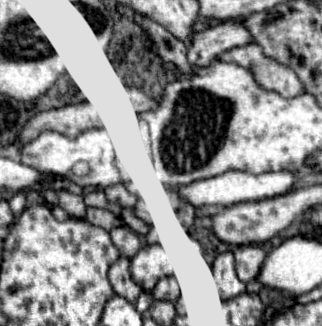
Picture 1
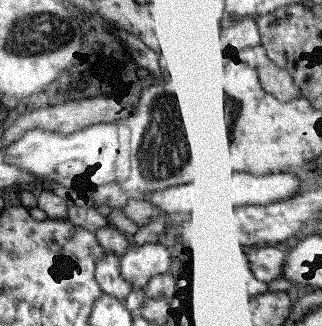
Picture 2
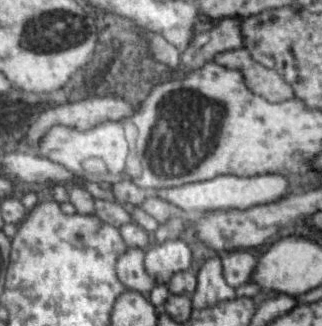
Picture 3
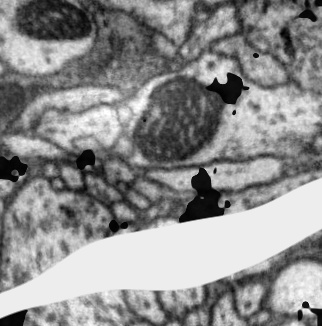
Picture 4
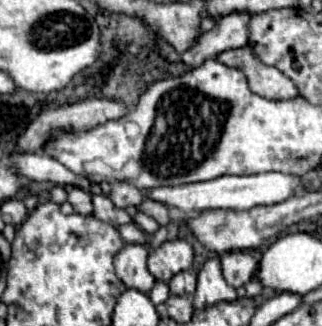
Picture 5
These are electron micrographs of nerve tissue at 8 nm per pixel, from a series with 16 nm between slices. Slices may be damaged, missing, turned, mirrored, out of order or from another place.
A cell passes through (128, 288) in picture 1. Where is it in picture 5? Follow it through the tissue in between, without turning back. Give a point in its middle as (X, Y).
(130, 263)

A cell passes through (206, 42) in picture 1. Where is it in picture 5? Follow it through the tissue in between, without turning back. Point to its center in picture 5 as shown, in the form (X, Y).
(233, 31)

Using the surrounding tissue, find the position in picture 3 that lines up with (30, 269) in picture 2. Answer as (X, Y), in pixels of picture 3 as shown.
(50, 266)

